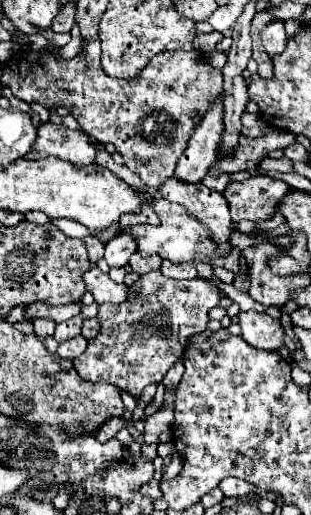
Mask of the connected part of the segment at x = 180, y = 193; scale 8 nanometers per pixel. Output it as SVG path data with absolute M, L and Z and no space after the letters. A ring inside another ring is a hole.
M175 177L167 179L159 191L167 201L187 207L187 215L193 215L197 221L201 221L201 225L209 229L209 235L215 237L215 245L221 249L221 257L229 255L227 241L233 231L233 221L229 217L229 205L221 193L207 189L203 183L175 183Z

